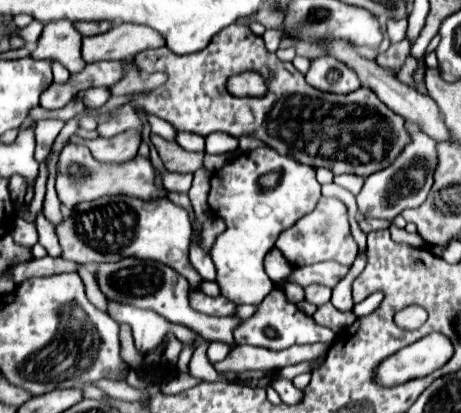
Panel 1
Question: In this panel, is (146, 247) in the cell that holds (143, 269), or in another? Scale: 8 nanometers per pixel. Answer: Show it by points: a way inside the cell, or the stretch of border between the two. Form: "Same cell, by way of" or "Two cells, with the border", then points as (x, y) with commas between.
Two cells, with the border (93, 267), (101, 263), (117, 262), (124, 258), (155, 260), (175, 268), (176, 272), (179, 272), (188, 280), (191, 291)

